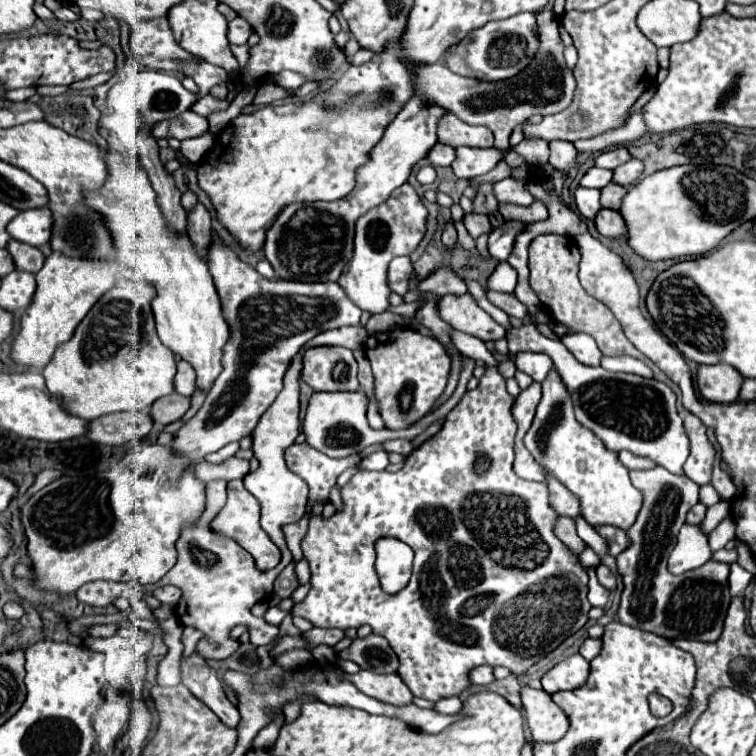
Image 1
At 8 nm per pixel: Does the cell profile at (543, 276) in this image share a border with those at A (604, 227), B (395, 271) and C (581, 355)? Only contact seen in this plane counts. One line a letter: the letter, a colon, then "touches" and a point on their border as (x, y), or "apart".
A: apart
B: apart
C: touches (592, 337)

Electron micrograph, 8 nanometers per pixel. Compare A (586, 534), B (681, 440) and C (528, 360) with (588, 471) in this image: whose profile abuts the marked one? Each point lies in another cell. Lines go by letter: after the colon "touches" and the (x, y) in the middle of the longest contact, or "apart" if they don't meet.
A: touches (586, 520)
B: touches (576, 416)
C: touches (546, 375)

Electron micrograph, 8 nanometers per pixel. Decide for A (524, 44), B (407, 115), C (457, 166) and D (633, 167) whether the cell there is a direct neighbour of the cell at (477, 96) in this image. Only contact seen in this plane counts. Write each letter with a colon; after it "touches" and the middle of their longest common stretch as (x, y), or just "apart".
A: touches (499, 79)
B: touches (432, 102)
C: touches (498, 150)
D: apart

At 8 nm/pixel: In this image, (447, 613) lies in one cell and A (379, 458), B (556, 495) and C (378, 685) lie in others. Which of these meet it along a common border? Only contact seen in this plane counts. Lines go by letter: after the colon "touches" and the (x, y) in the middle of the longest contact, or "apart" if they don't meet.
A: touches (373, 469)
B: touches (548, 501)
C: touches (405, 684)

